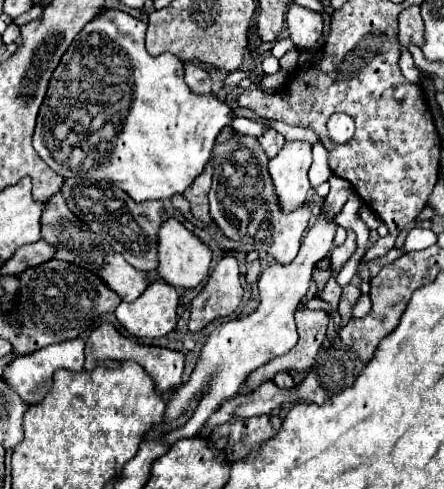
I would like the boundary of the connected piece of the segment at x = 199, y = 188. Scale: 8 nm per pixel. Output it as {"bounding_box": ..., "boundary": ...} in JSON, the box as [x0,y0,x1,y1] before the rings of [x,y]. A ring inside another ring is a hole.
{"bounding_box":[184,155,216,225],"boundary":[[[216,155],[210,157],[204,173],[188,187],[188,193],[184,193],[186,201],[190,203],[190,209],[192,209],[192,215],[204,223],[204,225],[216,225],[210,217],[210,207],[208,207],[208,191],[210,191],[210,185],[212,185],[212,173],[214,173],[214,163],[216,163]]]}

